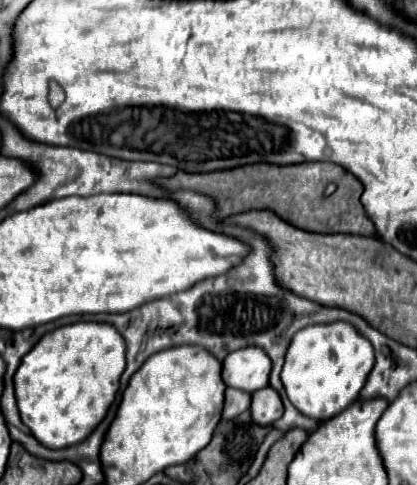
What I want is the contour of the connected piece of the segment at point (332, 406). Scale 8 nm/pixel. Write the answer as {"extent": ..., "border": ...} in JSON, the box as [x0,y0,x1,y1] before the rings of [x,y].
{"extent":[281,321,375,421],"border":[[[335,321],[327,325],[309,325],[295,333],[281,381],[285,385],[289,401],[307,417],[327,421],[347,409],[363,389],[367,375],[375,363],[373,345],[347,321]]]}

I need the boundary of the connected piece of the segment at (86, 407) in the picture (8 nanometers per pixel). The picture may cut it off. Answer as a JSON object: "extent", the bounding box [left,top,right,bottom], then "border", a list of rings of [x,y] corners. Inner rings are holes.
{"extent":[15,323,125,449],"border":[[[73,323],[73,325],[65,325],[65,327],[59,327],[55,331],[49,331],[45,333],[39,343],[23,357],[17,373],[15,373],[15,397],[17,397],[17,407],[19,407],[19,413],[21,413],[21,419],[23,423],[31,429],[33,437],[43,443],[45,447],[51,447],[51,449],[63,449],[63,447],[71,447],[75,443],[81,443],[107,415],[111,403],[115,401],[115,393],[119,389],[119,379],[121,379],[121,373],[125,371],[125,343],[123,343],[123,337],[119,335],[119,331],[115,331],[115,327],[107,325],[107,323]]]}

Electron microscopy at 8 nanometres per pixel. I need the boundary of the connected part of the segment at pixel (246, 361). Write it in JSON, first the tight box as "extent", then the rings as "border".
{"extent":[223,347,271,391],"border":[[[245,347],[233,351],[223,361],[223,381],[227,387],[243,389],[243,391],[257,391],[269,385],[271,373],[271,359],[261,347]]]}

